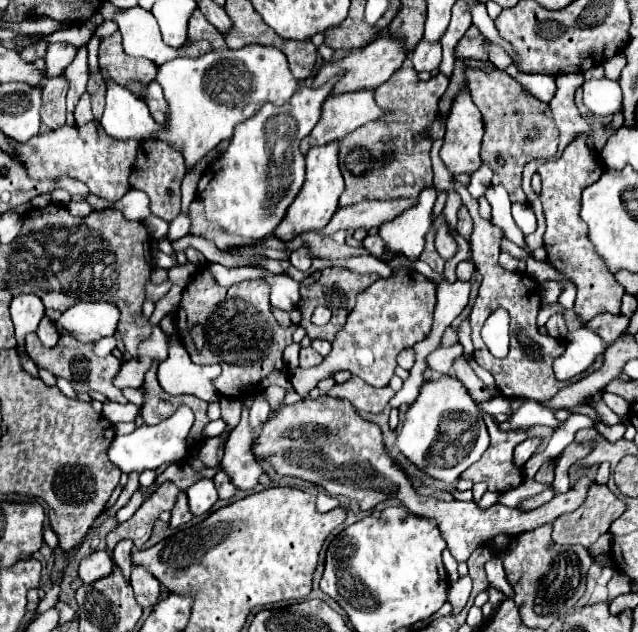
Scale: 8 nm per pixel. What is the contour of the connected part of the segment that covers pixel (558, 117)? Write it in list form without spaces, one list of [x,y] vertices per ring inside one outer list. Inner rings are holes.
[[[557,76],[557,94],[555,98],[549,102],[555,124],[561,132],[561,142],[559,142],[559,152],[555,154],[552,160],[557,160],[563,150],[577,138],[577,136],[587,136],[585,142],[589,146],[589,150],[595,154],[593,148],[593,130],[591,126],[585,122],[585,118],[579,114],[573,96],[575,90],[583,84],[583,76]]]

